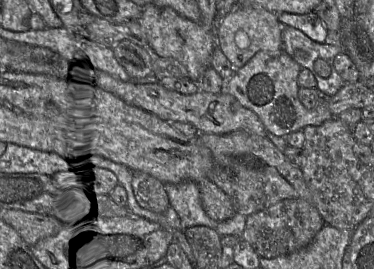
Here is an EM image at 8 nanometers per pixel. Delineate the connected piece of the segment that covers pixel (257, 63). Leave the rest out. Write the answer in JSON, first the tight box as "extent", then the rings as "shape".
{"extent":[225,49,334,137],"shape":[[[283,49],[276,52],[260,51],[225,81],[225,92],[233,96],[243,107],[254,112],[267,132],[285,137],[307,126],[319,126],[334,118],[325,97],[322,97],[312,110],[301,104],[298,99],[297,83],[301,69],[301,66]]]}

